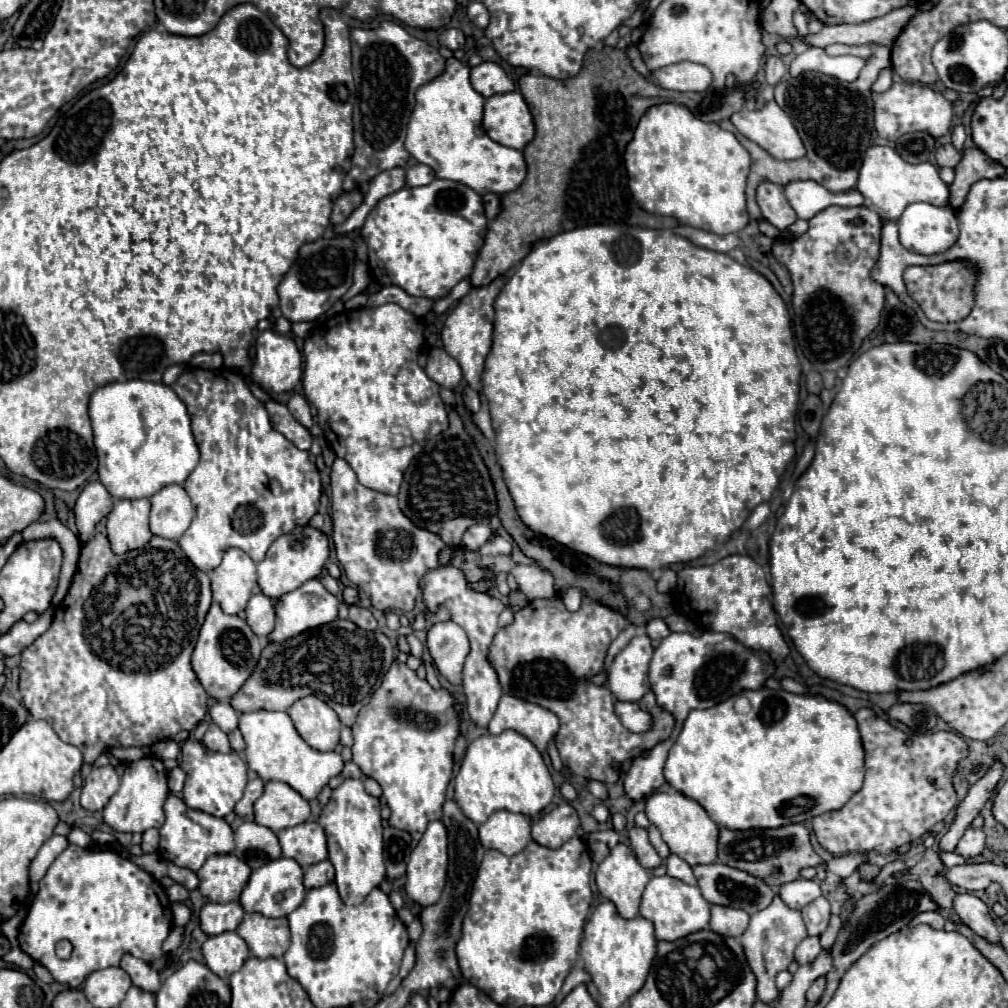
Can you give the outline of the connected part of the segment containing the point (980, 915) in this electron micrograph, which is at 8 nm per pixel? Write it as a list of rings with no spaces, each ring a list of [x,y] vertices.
[[[956,894],[952,910],[960,916],[960,920],[970,926],[978,936],[986,938],[988,942],[998,942],[998,928],[990,916],[990,908],[972,894]]]

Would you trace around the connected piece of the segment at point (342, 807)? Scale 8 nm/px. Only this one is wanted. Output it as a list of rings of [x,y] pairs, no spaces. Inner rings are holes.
[[[346,778],[338,788],[332,790],[318,824],[328,836],[328,858],[336,868],[336,886],[340,898],[348,906],[358,906],[370,894],[370,890],[380,886],[380,882],[386,878],[380,800],[364,790],[362,780]]]

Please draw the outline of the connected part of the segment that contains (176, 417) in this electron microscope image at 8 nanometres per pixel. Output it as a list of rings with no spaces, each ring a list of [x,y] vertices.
[[[144,380],[106,384],[90,396],[88,416],[94,430],[98,478],[114,500],[150,498],[168,484],[184,484],[200,460],[186,406],[166,384]]]

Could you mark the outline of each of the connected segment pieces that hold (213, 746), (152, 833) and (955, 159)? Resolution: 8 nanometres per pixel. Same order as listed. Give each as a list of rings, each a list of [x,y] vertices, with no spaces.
[[[210,724],[204,738],[202,738],[204,746],[208,750],[216,750],[216,752],[230,752],[230,744],[228,744],[228,736],[216,726],[216,724]]]
[[[150,828],[150,830],[146,830],[144,834],[142,834],[142,850],[146,852],[146,854],[152,854],[152,852],[156,852],[158,850],[158,830],[156,828]]]
[[[944,144],[944,146],[940,146],[936,150],[936,162],[938,162],[938,166],[950,166],[950,168],[954,168],[960,162],[960,156],[962,156],[962,152],[956,150],[952,144]]]

